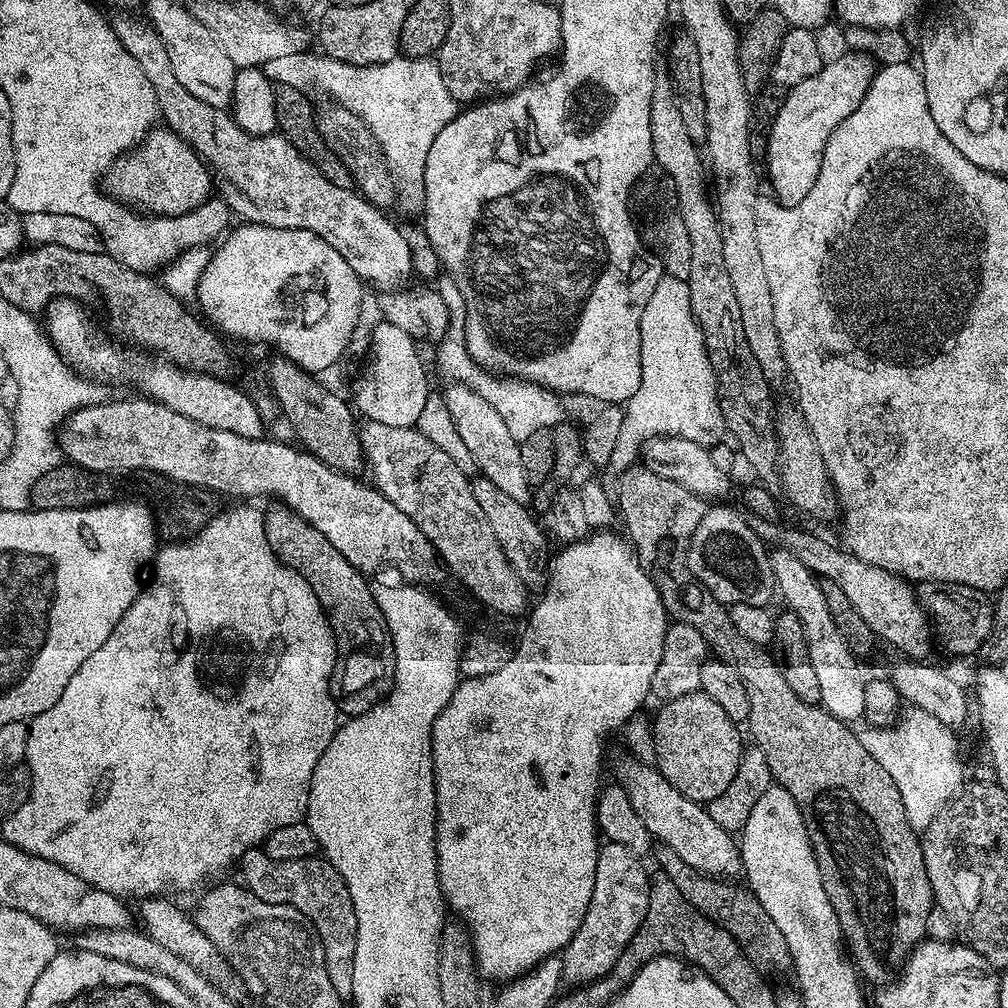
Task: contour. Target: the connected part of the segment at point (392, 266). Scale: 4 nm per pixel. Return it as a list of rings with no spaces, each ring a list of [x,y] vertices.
[[[120,14],[117,15],[120,16],[117,20],[111,21],[118,42],[122,42],[122,46],[136,59],[138,66],[142,66],[146,78],[150,78],[150,86],[154,86],[156,106],[163,123],[181,136],[208,165],[215,191],[219,199],[227,202],[232,213],[241,221],[250,224],[274,226],[282,230],[310,230],[318,234],[318,238],[330,242],[330,246],[334,246],[334,250],[338,250],[338,254],[342,254],[342,258],[350,262],[350,270],[354,270],[354,274],[359,276],[361,281],[372,280],[373,286],[380,288],[379,290],[396,290],[407,285],[404,283],[407,282],[408,276],[413,275],[412,255],[407,235],[403,231],[400,233],[400,228],[394,221],[383,216],[380,213],[383,211],[359,191],[351,187],[334,186],[334,182],[328,181],[316,168],[315,163],[311,159],[307,160],[299,152],[301,149],[287,136],[249,136],[225,109],[215,108],[190,94],[190,91],[175,78],[174,70],[170,66],[170,54],[166,54],[166,46],[162,46],[162,38],[156,33],[155,28],[143,19],[135,20],[128,15],[132,14]]]

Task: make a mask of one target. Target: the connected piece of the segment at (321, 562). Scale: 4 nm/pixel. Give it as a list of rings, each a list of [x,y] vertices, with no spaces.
[[[276,502],[273,505],[272,509],[264,512],[266,538],[280,562],[288,568],[293,568],[298,574],[302,574],[302,578],[306,578],[306,582],[310,582],[318,602],[324,607],[329,624],[332,625],[332,633],[336,639],[336,669],[332,671],[332,697],[336,700],[337,709],[348,718],[362,714],[391,692],[396,679],[396,655],[392,635],[388,633],[388,623],[376,601],[376,595],[372,592],[372,584],[365,573],[346,562],[346,558],[342,558],[342,554],[313,524],[307,524],[297,512],[293,512],[285,504]]]

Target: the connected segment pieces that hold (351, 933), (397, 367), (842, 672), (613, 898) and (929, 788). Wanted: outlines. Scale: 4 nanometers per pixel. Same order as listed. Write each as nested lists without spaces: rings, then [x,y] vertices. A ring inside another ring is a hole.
[[[257,846],[244,853],[238,861],[238,869],[244,875],[243,887],[254,893],[262,902],[279,904],[301,912],[324,943],[324,957],[334,982],[334,990],[348,998],[354,982],[354,950],[356,949],[356,915],[350,898],[350,890],[335,866],[319,855],[307,856],[294,862],[282,862],[265,854]]]
[[[385,320],[378,322],[370,336],[366,364],[354,386],[352,400],[355,409],[358,412],[360,410],[365,419],[382,422],[383,425],[402,426],[403,428],[415,427],[420,422],[418,420],[428,402],[428,376],[418,352],[419,345],[412,336],[406,334],[399,326]]]
[[[783,546],[771,549],[772,573],[776,579],[776,592],[785,600],[787,611],[798,614],[798,622],[802,622],[802,634],[806,634],[806,646],[810,650],[810,662],[818,678],[820,691],[819,703],[825,712],[845,722],[860,720],[864,714],[866,673],[860,669],[861,661],[851,652],[846,638],[838,632],[830,609],[822,596],[819,579],[790,550]]]
[[[605,843],[601,847],[594,878],[594,894],[590,898],[586,918],[582,918],[582,926],[578,926],[578,934],[574,934],[574,938],[562,953],[564,979],[569,985],[589,984],[591,980],[597,980],[606,975],[628,948],[628,943],[634,938],[638,926],[642,926],[648,909],[650,872],[647,872],[640,864],[643,864],[641,857],[635,856],[630,850],[626,850],[626,846]]]
[[[912,706],[907,710],[908,712],[906,714],[904,712],[891,726],[865,727],[865,731],[859,733],[859,737],[862,746],[869,751],[870,756],[893,779],[894,786],[898,788],[898,794],[902,797],[903,809],[906,810],[907,820],[914,829],[923,830],[928,828],[930,822],[933,821],[948,801],[961,791],[964,784],[964,781],[962,782],[964,772],[958,758],[955,731],[941,724],[937,718],[930,716],[924,709]]]

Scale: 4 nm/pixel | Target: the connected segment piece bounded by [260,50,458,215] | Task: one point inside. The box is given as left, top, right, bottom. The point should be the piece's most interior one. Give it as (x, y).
(405, 103)

